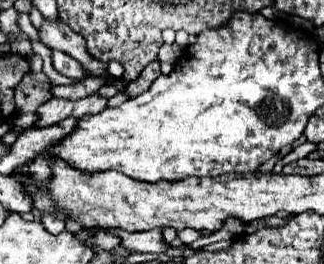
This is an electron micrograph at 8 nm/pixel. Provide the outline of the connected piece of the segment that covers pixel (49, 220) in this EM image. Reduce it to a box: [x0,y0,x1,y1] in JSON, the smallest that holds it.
[42,214,66,234]

